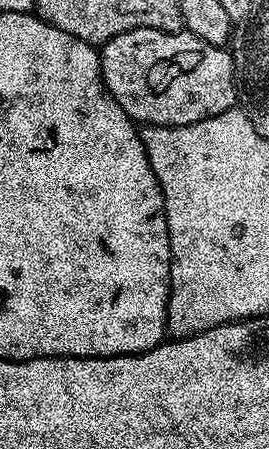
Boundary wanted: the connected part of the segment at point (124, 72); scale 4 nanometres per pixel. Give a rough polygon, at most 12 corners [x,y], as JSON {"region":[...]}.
{"region":[[186,30],[101,45],[109,94],[139,126],[237,104],[232,53]]}

